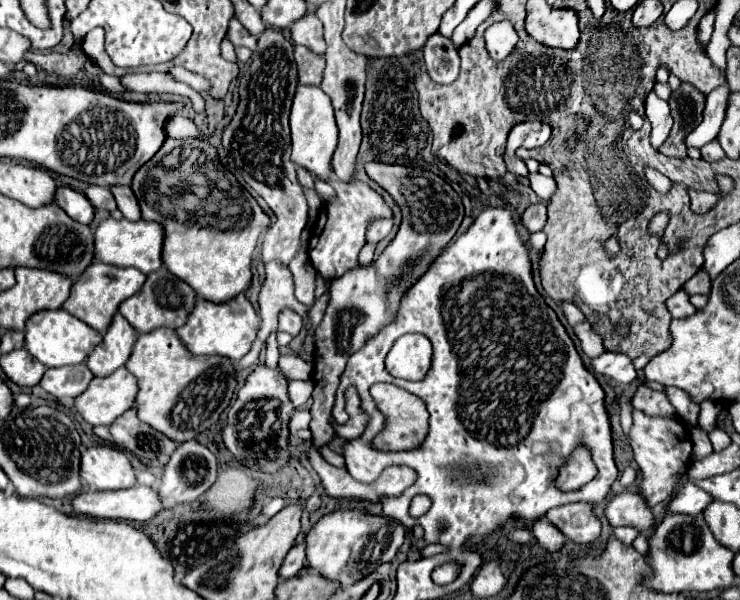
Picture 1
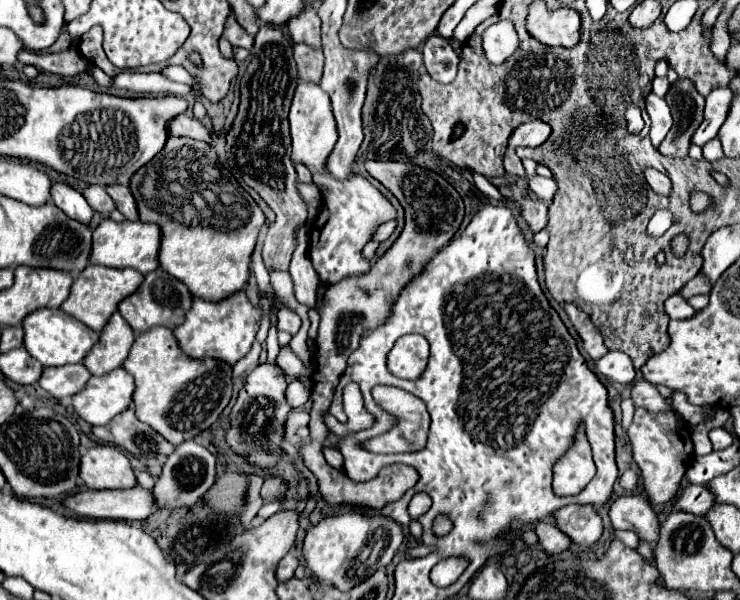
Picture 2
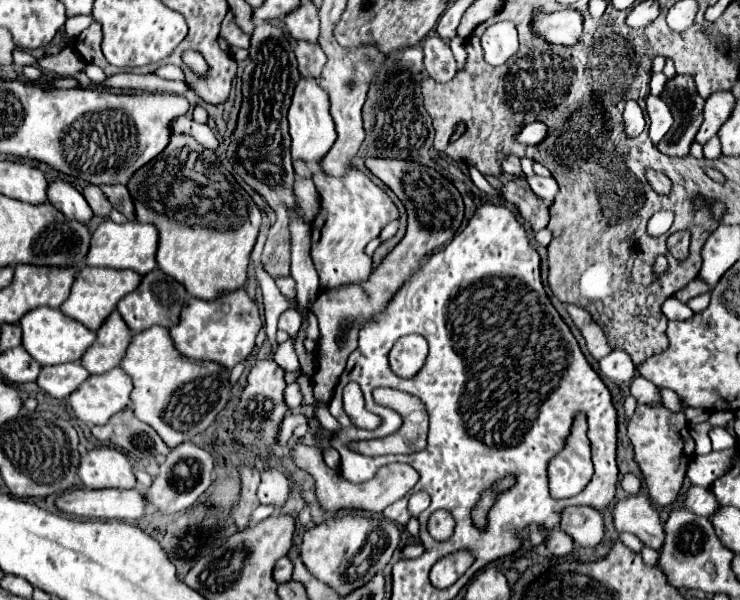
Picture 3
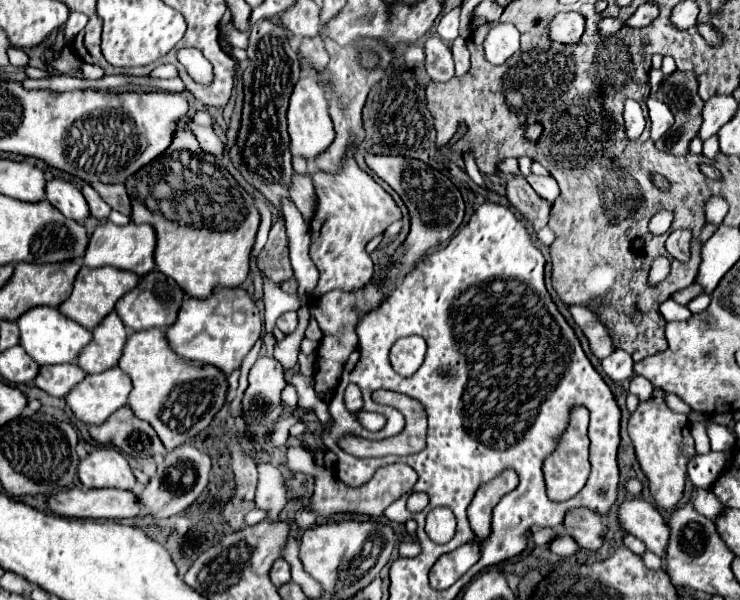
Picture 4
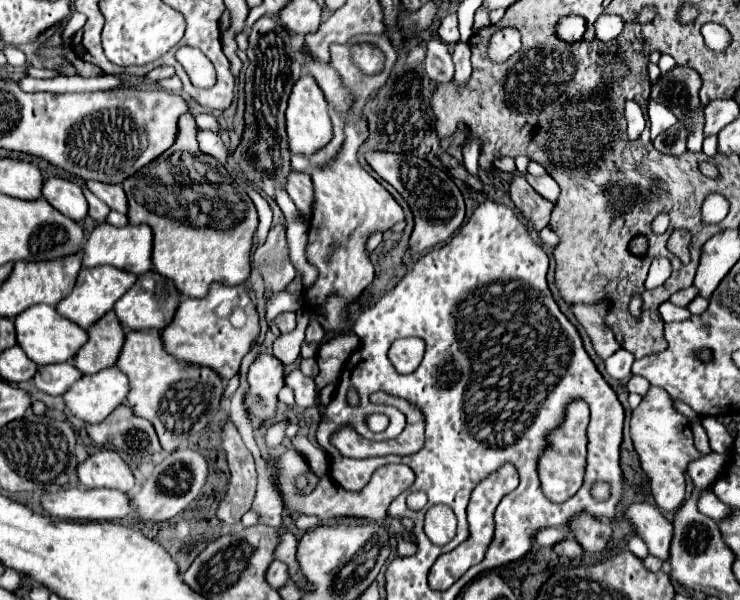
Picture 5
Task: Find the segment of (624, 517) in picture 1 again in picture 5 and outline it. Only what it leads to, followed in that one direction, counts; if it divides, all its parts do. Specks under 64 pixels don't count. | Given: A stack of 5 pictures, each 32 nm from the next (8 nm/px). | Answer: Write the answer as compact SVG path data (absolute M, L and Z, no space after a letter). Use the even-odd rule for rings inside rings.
M646 502L632 504L626 510L626 516L632 522L632 528L636 530L636 534L646 542L650 554L660 558L662 562L668 560L670 544L674 536L672 522L668 522L656 506Z

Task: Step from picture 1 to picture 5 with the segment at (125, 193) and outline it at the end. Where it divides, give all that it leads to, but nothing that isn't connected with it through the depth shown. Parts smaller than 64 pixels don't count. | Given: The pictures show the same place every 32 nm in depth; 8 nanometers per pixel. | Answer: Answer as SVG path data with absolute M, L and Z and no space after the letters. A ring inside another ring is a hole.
M88 180L86 186L88 186L90 192L94 192L94 194L96 194L104 204L108 204L112 210L116 210L116 212L120 212L120 214L126 214L128 202L126 202L126 196L124 196L124 190L122 190L120 184L112 186L112 184Z

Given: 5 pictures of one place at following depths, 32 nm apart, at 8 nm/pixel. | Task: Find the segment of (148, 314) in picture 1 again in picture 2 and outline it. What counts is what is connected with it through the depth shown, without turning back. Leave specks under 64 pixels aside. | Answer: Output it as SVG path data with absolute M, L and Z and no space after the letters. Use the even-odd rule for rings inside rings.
M162 268L146 274L144 282L140 284L140 288L132 296L124 298L118 304L118 312L130 324L130 328L134 330L134 334L146 332L152 326L176 328L178 324L182 324L184 312L188 308L190 308L190 292L188 292L188 288L182 282L178 282L174 276L168 276L168 274L166 274L166 284L164 284L164 270ZM154 280L156 280L156 300L154 300Z

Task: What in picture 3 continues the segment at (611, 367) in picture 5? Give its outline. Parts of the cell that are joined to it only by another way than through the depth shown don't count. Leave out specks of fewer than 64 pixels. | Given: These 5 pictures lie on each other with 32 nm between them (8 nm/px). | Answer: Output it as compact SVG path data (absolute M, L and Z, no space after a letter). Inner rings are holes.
M612 350L610 356L602 358L600 370L602 370L604 376L608 376L616 384L630 382L636 376L636 368L634 368L630 356L624 350Z

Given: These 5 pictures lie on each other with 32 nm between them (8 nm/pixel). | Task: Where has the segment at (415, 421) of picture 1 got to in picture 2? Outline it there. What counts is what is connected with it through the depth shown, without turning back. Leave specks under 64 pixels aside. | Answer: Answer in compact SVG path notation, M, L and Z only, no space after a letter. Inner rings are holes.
M376 386L372 390L372 396L376 402L380 402L380 406L384 410L392 412L400 422L390 434L384 434L384 436L378 436L374 440L368 440L366 444L362 444L362 448L368 450L368 452L374 452L374 454L400 454L400 452L422 450L426 446L428 424L430 424L430 416L428 416L426 404L420 402L410 392L404 392L404 390L398 390L398 388L392 388L392 386Z

